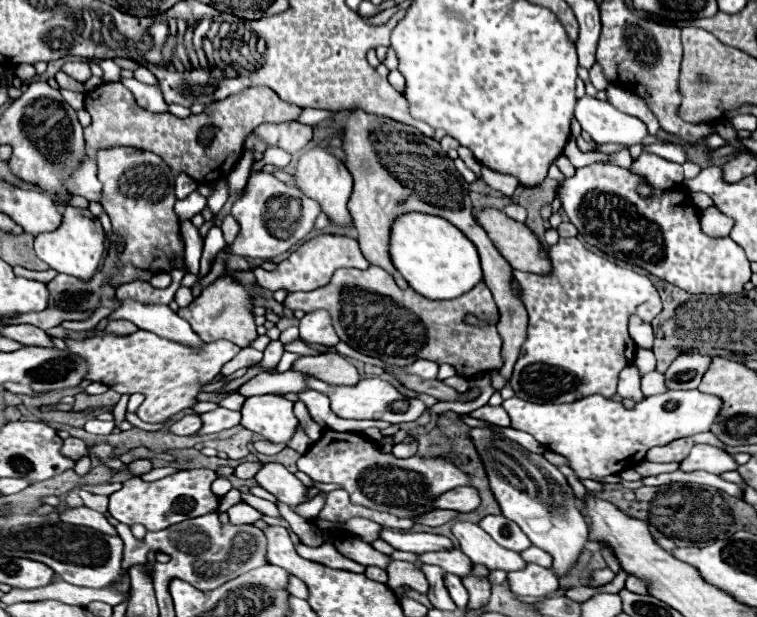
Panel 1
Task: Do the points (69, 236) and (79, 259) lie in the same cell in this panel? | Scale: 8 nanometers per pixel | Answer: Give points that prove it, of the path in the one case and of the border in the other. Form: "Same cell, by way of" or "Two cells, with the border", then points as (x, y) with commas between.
Same cell, by way of (75, 248)

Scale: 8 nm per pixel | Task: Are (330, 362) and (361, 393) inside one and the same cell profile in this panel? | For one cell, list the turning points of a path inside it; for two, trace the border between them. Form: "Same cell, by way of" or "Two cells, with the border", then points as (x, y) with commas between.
Two cells, with the border (308, 378), (314, 377), (318, 380), (322, 380), (325, 383), (337, 387), (355, 386), (356, 384), (359, 384), (360, 380), (363, 380), (363, 378)

